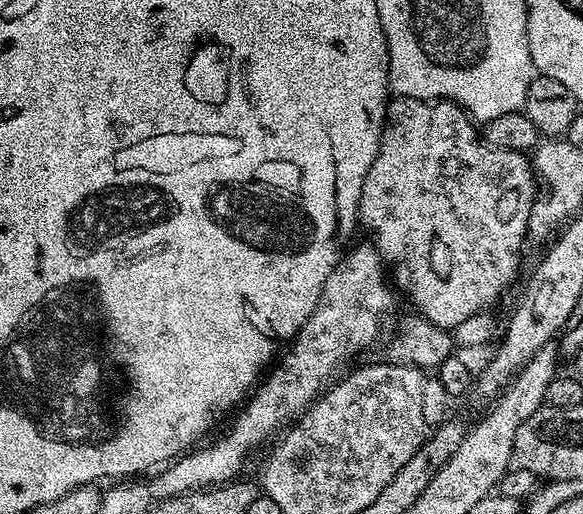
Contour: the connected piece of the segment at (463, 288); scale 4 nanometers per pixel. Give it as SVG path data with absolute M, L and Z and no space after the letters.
M400 96L398 98L392 99L387 105L387 123L383 125L383 137L379 143L379 153L377 158L373 158L373 166L369 166L369 174L365 174L365 186L361 186L361 202L359 203L359 218L358 223L363 224L365 227L371 231L371 236L375 241L373 241L373 247L380 256L383 257L383 263L389 269L390 275L393 277L394 283L407 291L407 296L416 304L416 309L421 310L422 315L426 316L428 320L432 320L437 326L448 330L454 330L461 322L465 322L465 318L469 318L477 314L478 312L490 309L492 306L490 304L495 304L503 295L507 292L507 287L514 282L519 276L519 267L523 264L523 239L528 239L529 233L527 231L527 223L531 217L531 207L533 202L537 198L537 177L533 171L533 164L530 159L524 153L514 152L513 150L505 150L504 148L494 148L489 146L483 140L480 129L476 127L470 116L467 115L464 109L460 108L459 105L451 103L449 100L436 100L434 102L429 100L418 100L417 98L405 98Z

